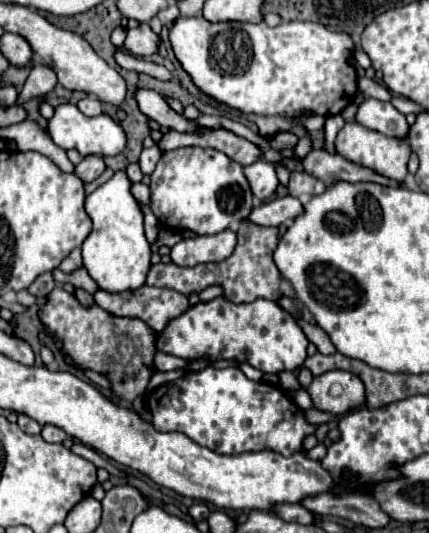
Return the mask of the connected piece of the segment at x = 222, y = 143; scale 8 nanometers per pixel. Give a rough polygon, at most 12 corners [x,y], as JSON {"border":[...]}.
{"border":[[223,129],[201,133],[167,131],[163,151],[213,147],[247,167],[261,159],[261,149]]}

